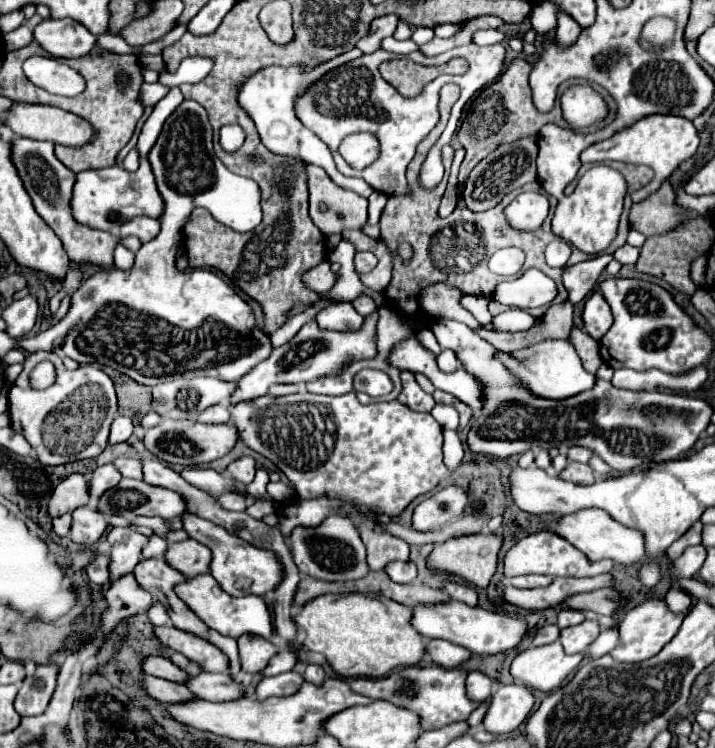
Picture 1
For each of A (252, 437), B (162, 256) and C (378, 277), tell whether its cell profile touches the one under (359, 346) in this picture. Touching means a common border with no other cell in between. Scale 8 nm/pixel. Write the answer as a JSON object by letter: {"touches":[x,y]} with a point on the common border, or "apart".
{"A":{"touches":[251,399]},"B":{"touches":[255,366]},"C":"apart"}

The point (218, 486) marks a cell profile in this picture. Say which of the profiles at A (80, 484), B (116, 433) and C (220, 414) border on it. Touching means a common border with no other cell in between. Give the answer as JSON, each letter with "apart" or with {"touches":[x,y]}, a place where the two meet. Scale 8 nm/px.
{"A":"apart","B":"apart","C":"apart"}

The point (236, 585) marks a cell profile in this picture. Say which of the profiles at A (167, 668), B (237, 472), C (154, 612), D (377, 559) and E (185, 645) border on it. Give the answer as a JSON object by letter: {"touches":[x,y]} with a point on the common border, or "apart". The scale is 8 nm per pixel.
{"A":"apart","B":"apart","C":"apart","D":"apart","E":"apart"}

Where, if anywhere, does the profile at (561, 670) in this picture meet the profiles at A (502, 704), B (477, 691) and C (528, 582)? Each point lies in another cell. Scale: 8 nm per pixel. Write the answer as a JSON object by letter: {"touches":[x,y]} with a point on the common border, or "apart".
{"A":{"touches":[523,683]},"B":"apart","C":"apart"}

